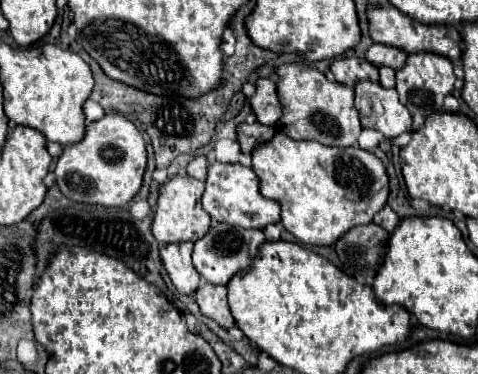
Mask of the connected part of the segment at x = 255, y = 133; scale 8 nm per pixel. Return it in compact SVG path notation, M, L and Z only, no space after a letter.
M260 122L254 124L240 124L238 126L238 142L244 154L252 154L260 144L266 144L276 134L274 126L264 126Z

